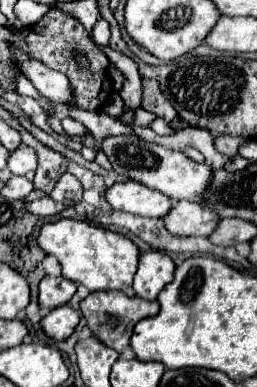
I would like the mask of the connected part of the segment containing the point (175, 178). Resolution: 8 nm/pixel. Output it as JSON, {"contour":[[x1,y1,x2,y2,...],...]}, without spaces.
{"contour":[[85,133,85,135,75,135,71,137,73,141,81,143,83,147,91,147,95,149,97,153,103,151,107,155,107,159,111,161,113,165,113,171,127,177,127,179,133,179,133,181,139,181,151,189,157,189,161,193,165,193,167,197,173,197,173,199,187,199,187,201,201,201,203,199,203,193,209,185,209,177,211,177,211,167,205,165,205,163,195,163,191,161,185,153,181,151,173,151,173,149,167,149,167,147,161,147,161,145,153,145,153,143,147,143,139,137,129,137,129,135,119,135,119,137,107,137,105,141,95,141,95,137,91,133]]}

